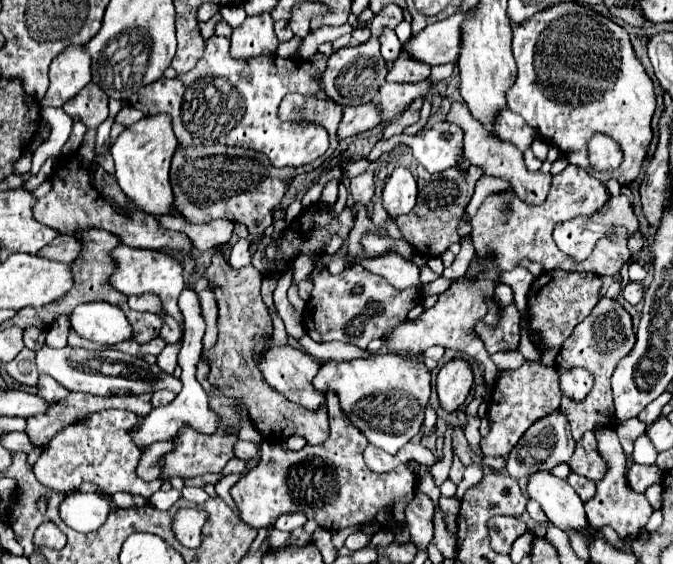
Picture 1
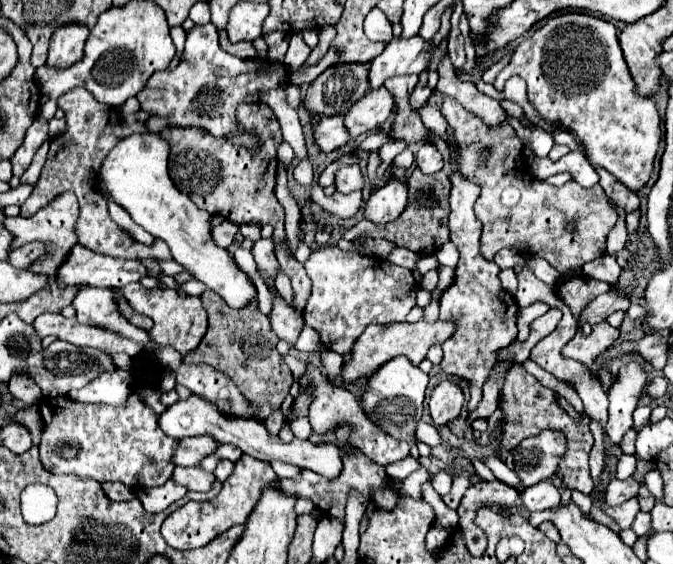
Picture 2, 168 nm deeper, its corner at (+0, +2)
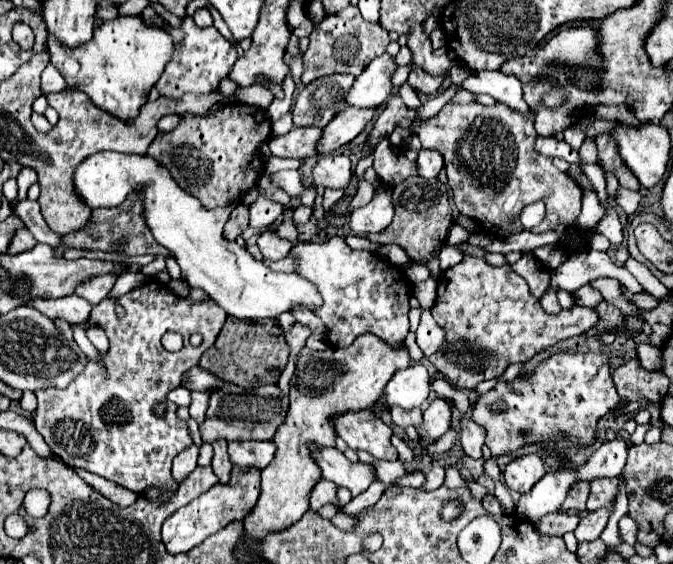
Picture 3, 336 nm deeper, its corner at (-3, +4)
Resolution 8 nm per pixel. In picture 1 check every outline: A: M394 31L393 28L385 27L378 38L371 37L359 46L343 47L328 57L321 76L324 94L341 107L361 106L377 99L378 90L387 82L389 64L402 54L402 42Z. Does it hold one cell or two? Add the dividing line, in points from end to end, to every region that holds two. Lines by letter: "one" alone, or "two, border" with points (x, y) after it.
A: two, border (378, 38), (381, 56), (388, 64)

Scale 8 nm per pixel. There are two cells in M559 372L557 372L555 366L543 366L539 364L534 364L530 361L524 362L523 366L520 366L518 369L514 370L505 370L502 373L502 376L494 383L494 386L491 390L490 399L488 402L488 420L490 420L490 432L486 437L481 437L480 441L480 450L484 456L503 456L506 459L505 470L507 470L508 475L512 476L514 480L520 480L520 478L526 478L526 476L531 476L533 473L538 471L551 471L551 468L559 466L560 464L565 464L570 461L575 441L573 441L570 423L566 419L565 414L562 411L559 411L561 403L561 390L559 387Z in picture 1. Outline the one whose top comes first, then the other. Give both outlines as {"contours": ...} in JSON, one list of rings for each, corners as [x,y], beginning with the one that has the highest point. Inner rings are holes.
{"contours":[[[[530,361],[524,362],[516,370],[503,371],[492,387],[490,399],[487,400],[490,432],[486,437],[481,437],[479,446],[484,456],[506,458],[532,424],[559,411],[562,397],[559,375],[555,366],[543,366]]],[[[557,411],[537,420],[518,440],[513,450],[506,456],[508,475],[514,480],[526,478],[538,471],[551,471],[551,468],[570,461],[575,441],[573,441],[570,423],[562,411]]]]}

